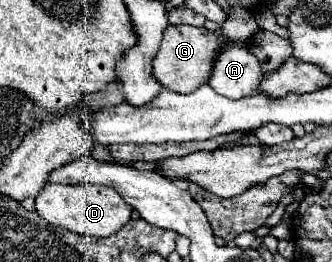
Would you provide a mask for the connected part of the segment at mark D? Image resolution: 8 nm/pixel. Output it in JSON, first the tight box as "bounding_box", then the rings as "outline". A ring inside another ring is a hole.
{"bounding_box":[35,184,133,236],"outline":[[[47,184],[35,198],[35,210],[49,224],[79,232],[85,236],[111,236],[131,220],[133,208],[117,190],[99,184]]]}

